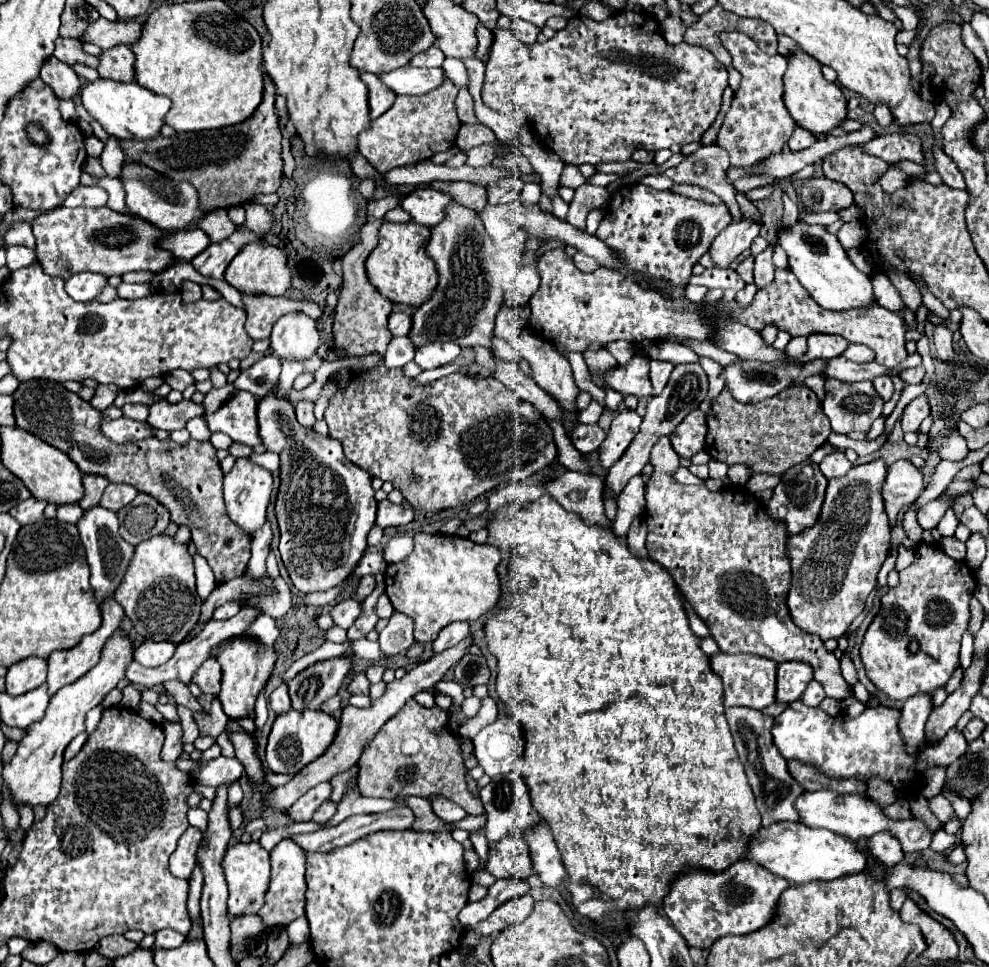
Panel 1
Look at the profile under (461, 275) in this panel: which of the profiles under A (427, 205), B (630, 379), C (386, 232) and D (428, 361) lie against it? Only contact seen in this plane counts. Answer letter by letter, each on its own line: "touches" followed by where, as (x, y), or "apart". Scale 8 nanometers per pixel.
A: touches (443, 217)
B: apart
C: touches (435, 270)
D: touches (442, 341)

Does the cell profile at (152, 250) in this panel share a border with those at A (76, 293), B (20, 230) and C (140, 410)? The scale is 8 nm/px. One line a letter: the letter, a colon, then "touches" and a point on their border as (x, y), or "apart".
A: touches (86, 271)
B: touches (34, 236)
C: apart

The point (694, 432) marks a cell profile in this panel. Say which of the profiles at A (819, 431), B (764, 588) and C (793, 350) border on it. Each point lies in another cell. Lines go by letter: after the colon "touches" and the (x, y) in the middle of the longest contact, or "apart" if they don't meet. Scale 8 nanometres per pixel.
A: touches (706, 432)
B: touches (672, 447)
C: apart

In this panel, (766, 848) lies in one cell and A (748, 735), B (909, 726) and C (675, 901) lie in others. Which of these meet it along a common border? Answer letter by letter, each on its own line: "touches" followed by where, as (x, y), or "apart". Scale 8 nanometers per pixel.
A: touches (780, 821)
B: apart
C: touches (769, 871)

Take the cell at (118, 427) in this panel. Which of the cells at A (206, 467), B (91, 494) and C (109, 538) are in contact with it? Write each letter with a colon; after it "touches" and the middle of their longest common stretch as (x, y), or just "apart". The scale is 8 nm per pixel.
A: touches (115, 441)
B: apart
C: apart

